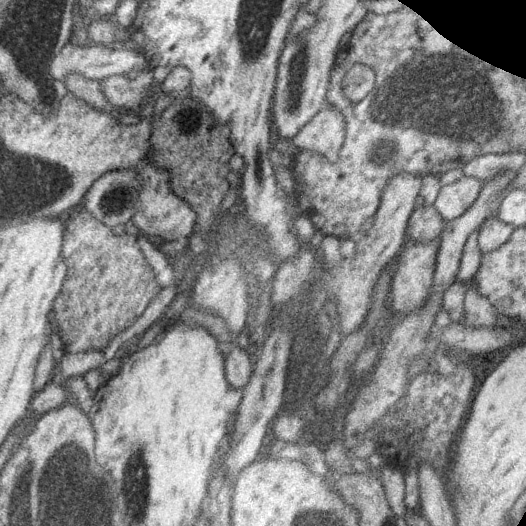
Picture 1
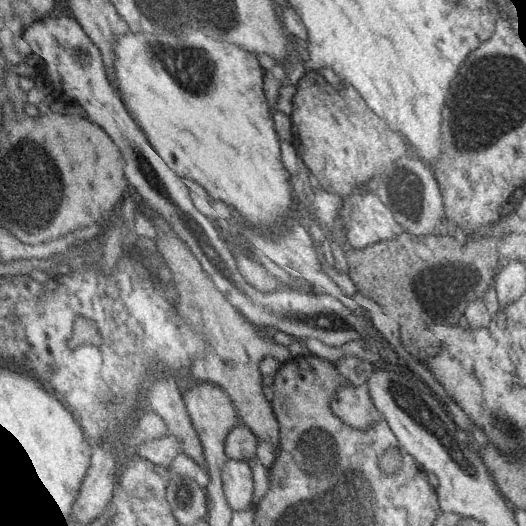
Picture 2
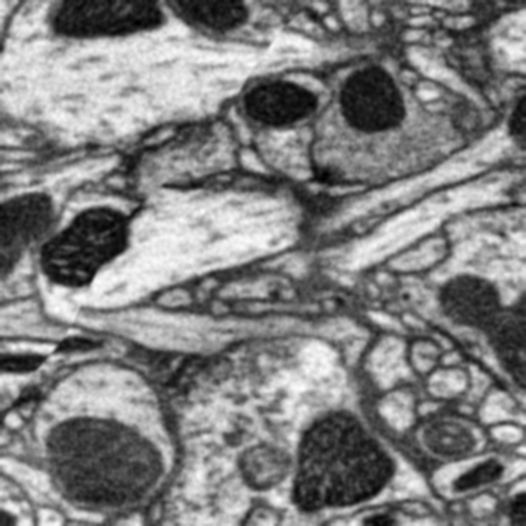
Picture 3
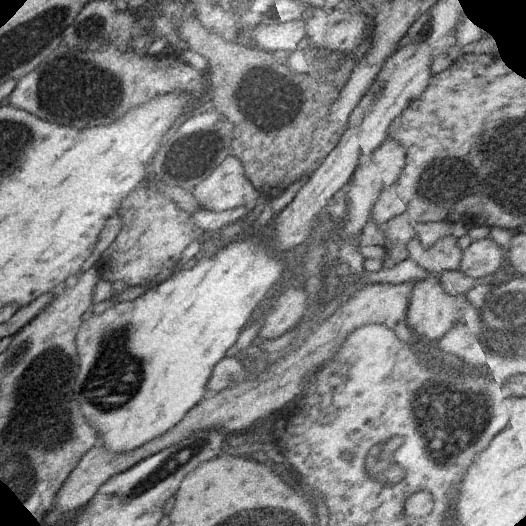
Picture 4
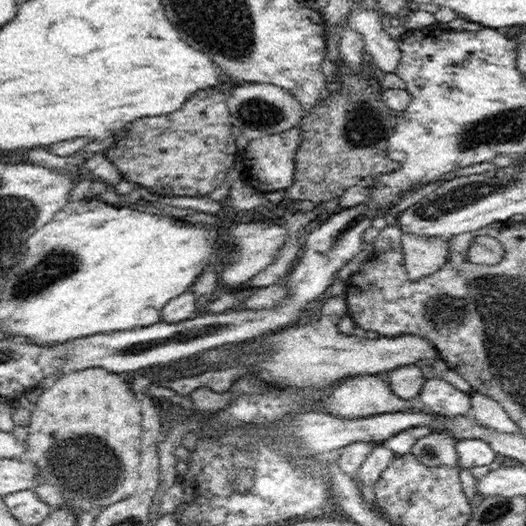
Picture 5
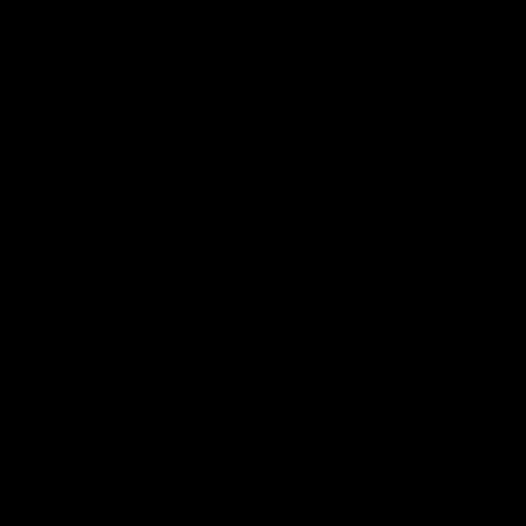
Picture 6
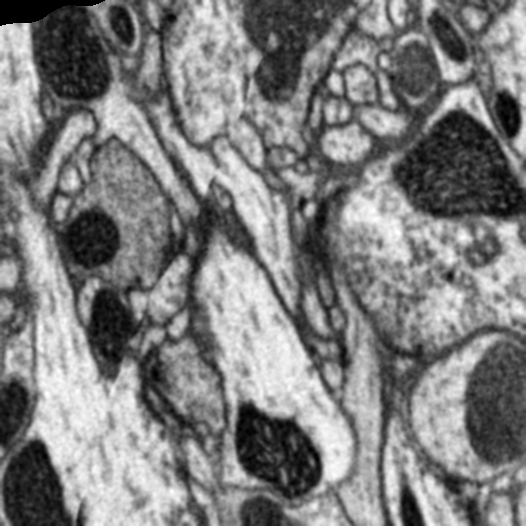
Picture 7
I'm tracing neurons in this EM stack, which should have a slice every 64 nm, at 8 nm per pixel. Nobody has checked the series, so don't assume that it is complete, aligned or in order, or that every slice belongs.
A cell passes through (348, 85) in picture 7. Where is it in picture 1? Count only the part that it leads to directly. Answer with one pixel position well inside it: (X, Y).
(452, 199)

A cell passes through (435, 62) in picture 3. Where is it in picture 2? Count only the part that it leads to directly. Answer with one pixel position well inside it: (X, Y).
(512, 283)

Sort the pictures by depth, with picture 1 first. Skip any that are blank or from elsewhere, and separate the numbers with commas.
1, 5, 2, 4, 3, 7

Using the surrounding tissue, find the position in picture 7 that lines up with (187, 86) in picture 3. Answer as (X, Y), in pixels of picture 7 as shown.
(94, 412)

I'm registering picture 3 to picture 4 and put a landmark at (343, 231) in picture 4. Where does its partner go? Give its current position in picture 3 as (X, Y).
(359, 253)

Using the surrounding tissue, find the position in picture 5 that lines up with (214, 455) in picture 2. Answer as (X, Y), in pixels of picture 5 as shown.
(405, 407)

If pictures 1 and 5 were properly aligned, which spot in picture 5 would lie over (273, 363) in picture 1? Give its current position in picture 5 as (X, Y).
(208, 333)

